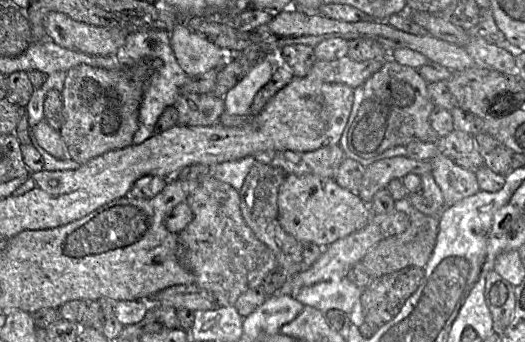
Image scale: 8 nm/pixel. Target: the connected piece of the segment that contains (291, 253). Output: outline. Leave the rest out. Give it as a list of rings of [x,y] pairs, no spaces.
[[[256,161],[239,191],[240,209],[247,226],[274,253],[277,260],[277,268],[287,276],[293,276],[304,269],[304,265],[302,242],[288,234],[279,223],[278,191],[286,176],[286,172],[281,168]]]

